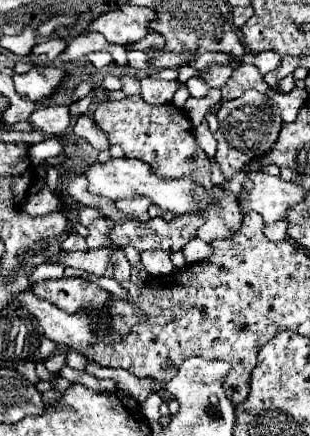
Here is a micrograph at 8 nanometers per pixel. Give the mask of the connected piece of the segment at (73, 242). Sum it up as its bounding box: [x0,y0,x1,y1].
[61,234,85,252]

